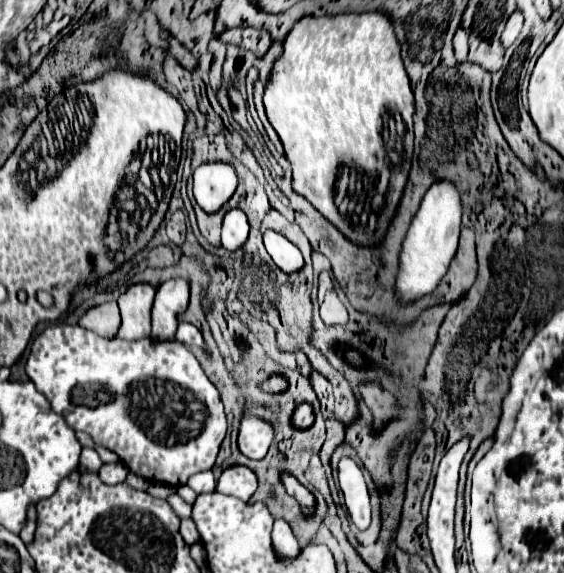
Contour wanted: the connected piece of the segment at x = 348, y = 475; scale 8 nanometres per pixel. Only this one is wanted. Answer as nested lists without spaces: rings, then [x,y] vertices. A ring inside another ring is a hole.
[[[350,457],[338,461],[338,481],[346,499],[346,509],[356,527],[366,529],[370,525],[370,497],[364,483],[364,475],[358,463]]]

